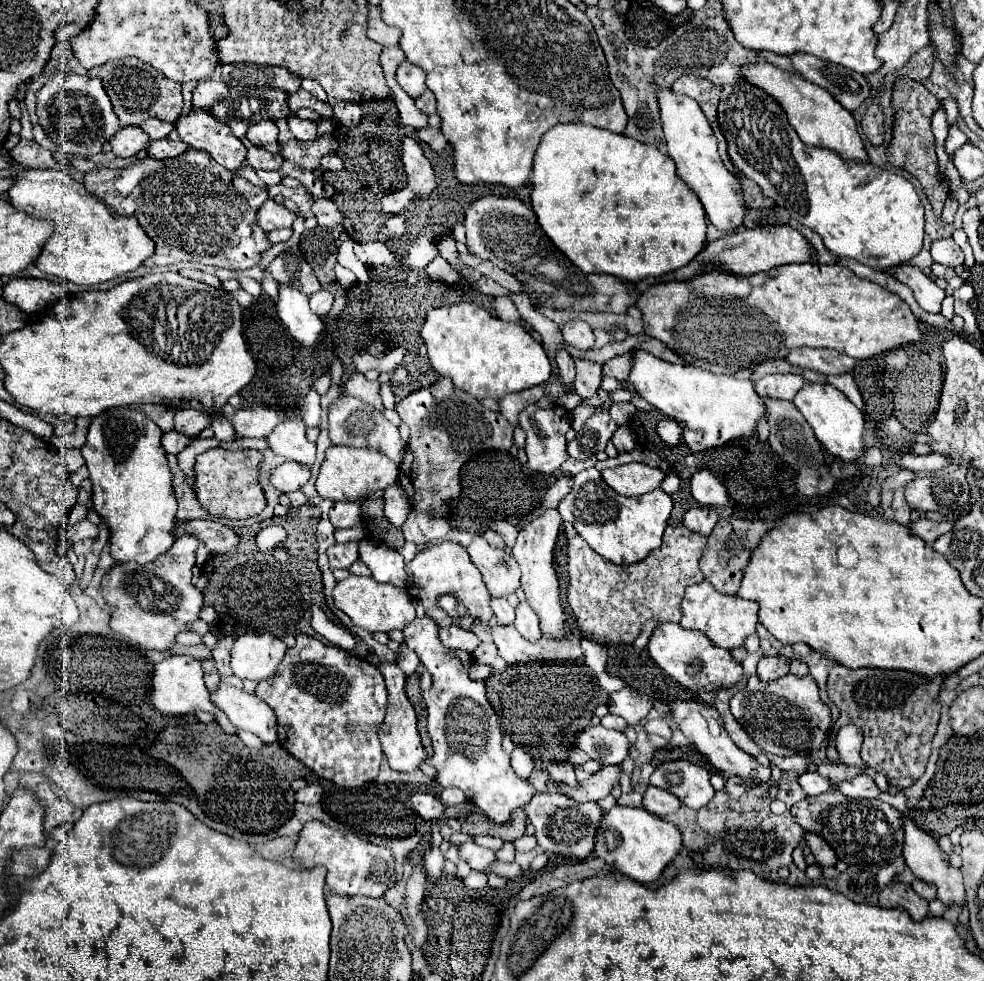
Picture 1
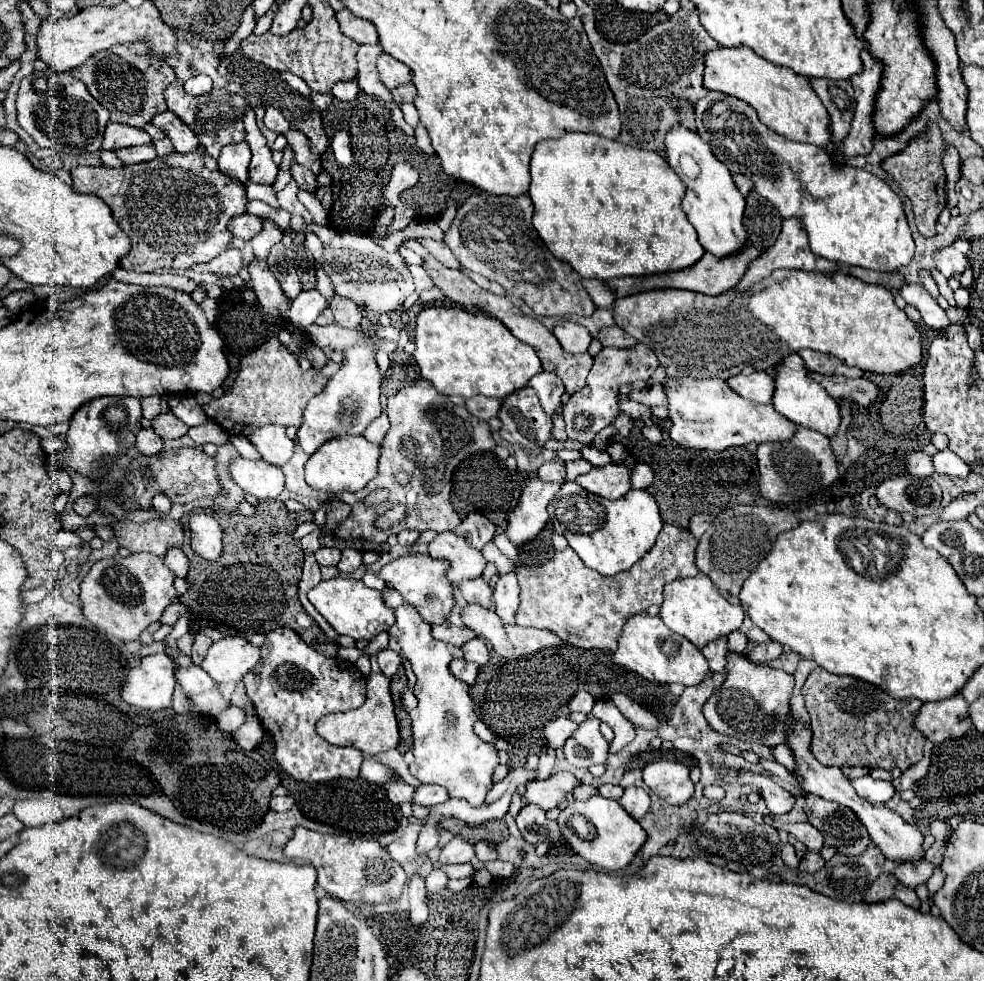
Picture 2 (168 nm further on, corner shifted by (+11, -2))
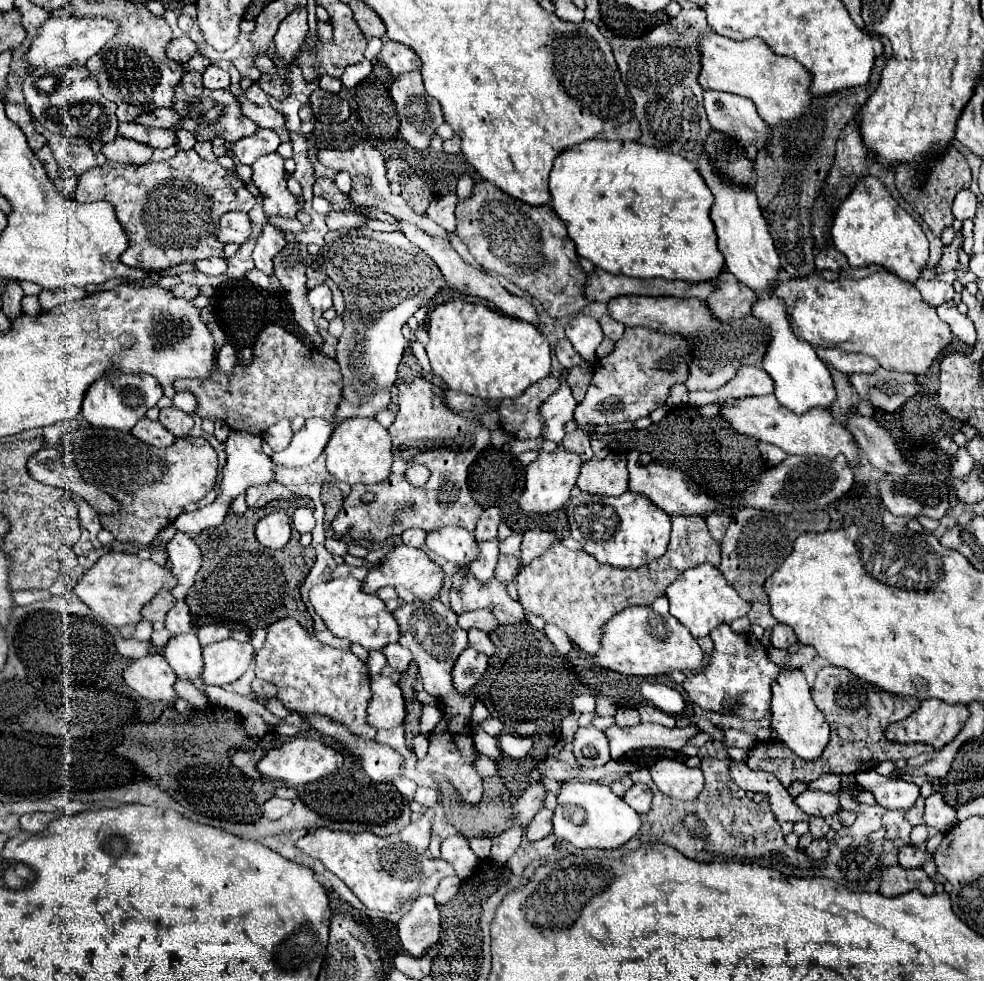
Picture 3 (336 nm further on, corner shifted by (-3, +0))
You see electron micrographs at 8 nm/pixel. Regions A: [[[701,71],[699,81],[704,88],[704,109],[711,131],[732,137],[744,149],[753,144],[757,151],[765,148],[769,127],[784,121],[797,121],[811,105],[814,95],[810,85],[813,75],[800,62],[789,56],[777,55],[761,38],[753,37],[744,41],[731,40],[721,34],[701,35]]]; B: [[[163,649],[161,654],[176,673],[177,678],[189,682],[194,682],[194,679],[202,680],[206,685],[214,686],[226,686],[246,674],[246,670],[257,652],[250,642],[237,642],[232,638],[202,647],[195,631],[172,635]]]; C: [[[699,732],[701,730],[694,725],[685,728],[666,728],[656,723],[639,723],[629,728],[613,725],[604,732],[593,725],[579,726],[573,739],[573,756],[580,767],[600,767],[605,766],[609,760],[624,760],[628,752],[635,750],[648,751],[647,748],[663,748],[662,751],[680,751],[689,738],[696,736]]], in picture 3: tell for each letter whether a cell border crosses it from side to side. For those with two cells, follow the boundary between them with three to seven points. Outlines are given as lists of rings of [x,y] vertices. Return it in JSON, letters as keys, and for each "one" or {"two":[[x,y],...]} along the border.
{"A":{"two":[[705,91],[713,89],[747,97],[768,127]]},"B":{"two":[[203,647],[201,649],[201,656],[203,658],[200,673],[201,679]]},"C":{"two":[[604,732],[608,741],[611,759]]}}

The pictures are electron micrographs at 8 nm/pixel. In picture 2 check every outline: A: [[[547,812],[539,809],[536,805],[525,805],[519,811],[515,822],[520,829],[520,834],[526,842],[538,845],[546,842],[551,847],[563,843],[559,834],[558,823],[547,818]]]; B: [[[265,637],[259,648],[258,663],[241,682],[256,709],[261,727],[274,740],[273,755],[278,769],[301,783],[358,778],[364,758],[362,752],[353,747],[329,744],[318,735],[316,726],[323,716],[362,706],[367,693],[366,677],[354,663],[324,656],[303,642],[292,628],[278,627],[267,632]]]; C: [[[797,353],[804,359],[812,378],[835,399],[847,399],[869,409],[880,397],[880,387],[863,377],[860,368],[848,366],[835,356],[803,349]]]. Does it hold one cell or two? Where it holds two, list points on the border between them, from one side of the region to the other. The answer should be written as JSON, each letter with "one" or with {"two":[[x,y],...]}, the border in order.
{"A":"one","B":"one","C":{"two":[[810,373],[836,373],[848,377],[862,377]]}}

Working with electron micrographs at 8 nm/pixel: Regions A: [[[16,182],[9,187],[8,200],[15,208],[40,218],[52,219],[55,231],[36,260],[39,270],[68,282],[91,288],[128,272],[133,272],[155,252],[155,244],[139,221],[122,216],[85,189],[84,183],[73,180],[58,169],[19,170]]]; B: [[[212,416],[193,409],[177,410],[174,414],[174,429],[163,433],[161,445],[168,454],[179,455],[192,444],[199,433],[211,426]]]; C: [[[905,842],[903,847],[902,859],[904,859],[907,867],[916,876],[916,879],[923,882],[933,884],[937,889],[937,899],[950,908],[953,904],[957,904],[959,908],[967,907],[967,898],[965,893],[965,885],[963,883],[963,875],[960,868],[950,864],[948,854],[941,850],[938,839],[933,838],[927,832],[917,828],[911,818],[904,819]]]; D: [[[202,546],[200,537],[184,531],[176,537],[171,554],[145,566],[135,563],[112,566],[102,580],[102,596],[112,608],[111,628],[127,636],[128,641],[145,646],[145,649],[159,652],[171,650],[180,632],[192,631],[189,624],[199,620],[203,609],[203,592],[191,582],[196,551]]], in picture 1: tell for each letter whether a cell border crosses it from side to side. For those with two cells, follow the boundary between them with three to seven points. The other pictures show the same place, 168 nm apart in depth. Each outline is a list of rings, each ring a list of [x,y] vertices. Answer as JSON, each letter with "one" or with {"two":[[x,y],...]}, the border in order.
{"A":"one","B":{"two":[[173,429],[185,433],[193,439]]},"C":"one","D":"one"}

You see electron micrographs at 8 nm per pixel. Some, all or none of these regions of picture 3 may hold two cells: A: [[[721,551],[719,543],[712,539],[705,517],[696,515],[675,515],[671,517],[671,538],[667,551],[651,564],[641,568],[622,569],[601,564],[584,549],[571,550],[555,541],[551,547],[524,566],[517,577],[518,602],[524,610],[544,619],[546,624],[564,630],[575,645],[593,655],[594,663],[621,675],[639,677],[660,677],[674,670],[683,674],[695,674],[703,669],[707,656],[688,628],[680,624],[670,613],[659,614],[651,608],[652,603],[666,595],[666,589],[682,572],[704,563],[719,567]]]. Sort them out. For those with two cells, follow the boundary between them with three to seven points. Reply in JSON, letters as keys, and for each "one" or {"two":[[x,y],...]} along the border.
{"A":{"two":[[650,606],[629,605],[618,611],[603,626],[599,650],[593,655]]}}

